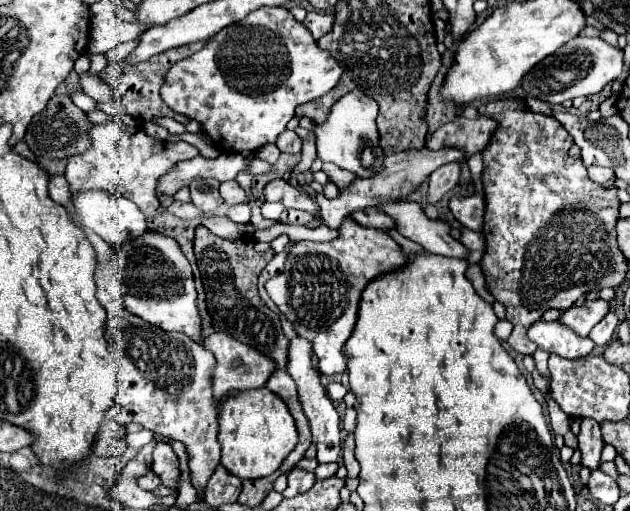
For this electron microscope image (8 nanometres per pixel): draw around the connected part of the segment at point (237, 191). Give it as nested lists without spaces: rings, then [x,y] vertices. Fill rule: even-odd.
[[[225,181],[225,183],[221,183],[221,197],[225,203],[237,205],[247,199],[247,193],[237,181]]]

